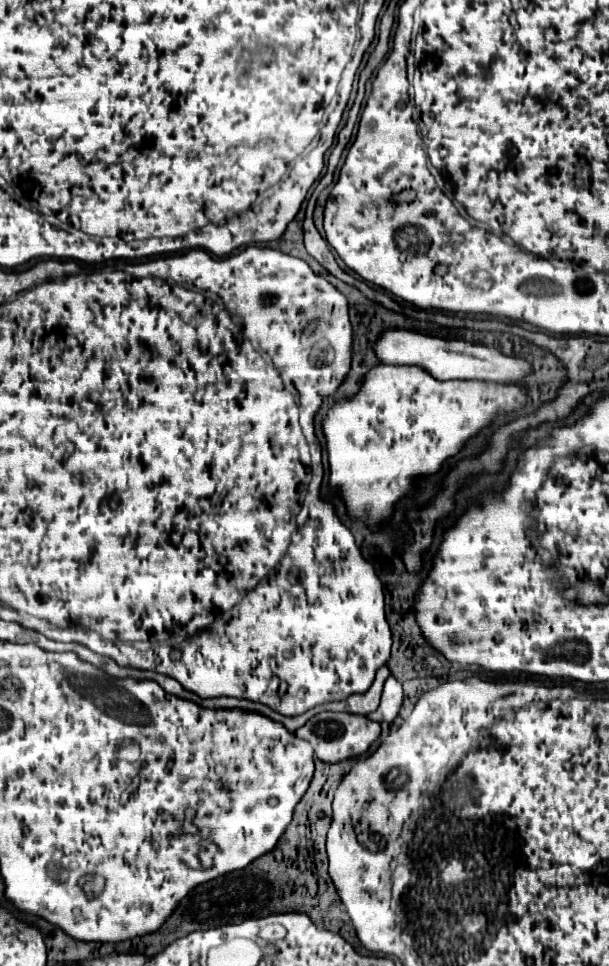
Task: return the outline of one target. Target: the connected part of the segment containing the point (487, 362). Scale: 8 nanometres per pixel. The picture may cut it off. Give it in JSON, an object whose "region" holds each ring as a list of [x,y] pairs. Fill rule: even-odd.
{"region":[[[386,330],[376,346],[376,356],[384,364],[392,366],[420,366],[422,370],[430,372],[436,380],[482,380],[482,382],[506,382],[506,380],[520,380],[530,372],[530,364],[522,358],[504,356],[502,352],[484,346],[472,344],[464,340],[444,340],[436,336],[426,336],[412,330]]]}

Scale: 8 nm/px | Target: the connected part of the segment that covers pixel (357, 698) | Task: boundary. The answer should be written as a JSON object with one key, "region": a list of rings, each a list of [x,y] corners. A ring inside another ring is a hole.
{"region":[[[382,666],[378,672],[376,672],[376,680],[374,684],[370,686],[368,692],[364,694],[352,694],[348,700],[346,700],[346,710],[352,712],[352,714],[370,714],[372,710],[378,708],[380,704],[380,694],[382,694],[382,686],[384,686],[384,680],[390,676],[390,670],[388,666]]]}

